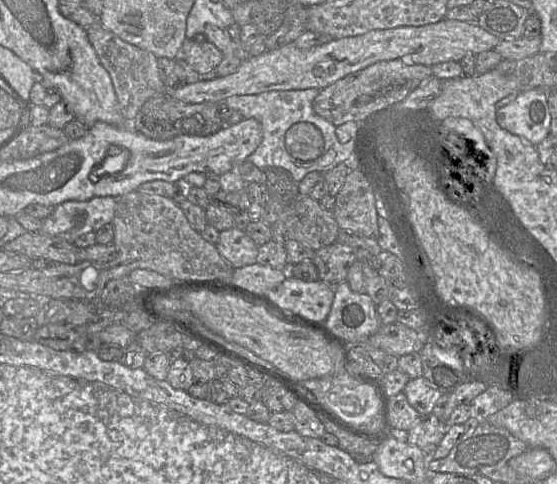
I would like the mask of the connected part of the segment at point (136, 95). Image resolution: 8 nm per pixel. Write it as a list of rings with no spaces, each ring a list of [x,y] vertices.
[[[99,21],[85,29],[100,63],[110,75],[122,115],[130,123],[147,100],[166,91],[159,75],[158,58],[148,51],[123,41]]]

